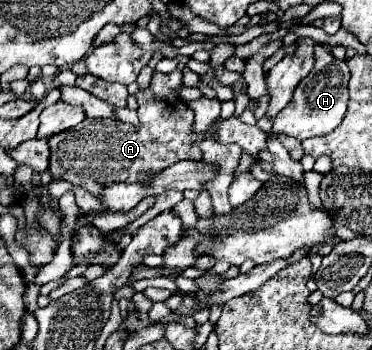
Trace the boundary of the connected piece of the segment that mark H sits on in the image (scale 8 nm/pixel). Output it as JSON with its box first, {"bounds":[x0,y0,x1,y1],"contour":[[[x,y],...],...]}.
{"bounds":[273,45,349,141],"contour":[[[315,45],[315,67],[305,79],[301,79],[301,83],[293,93],[293,99],[273,119],[273,131],[295,137],[299,141],[331,133],[347,113],[349,103],[347,83],[349,83],[347,63],[331,55],[323,45]]]}

